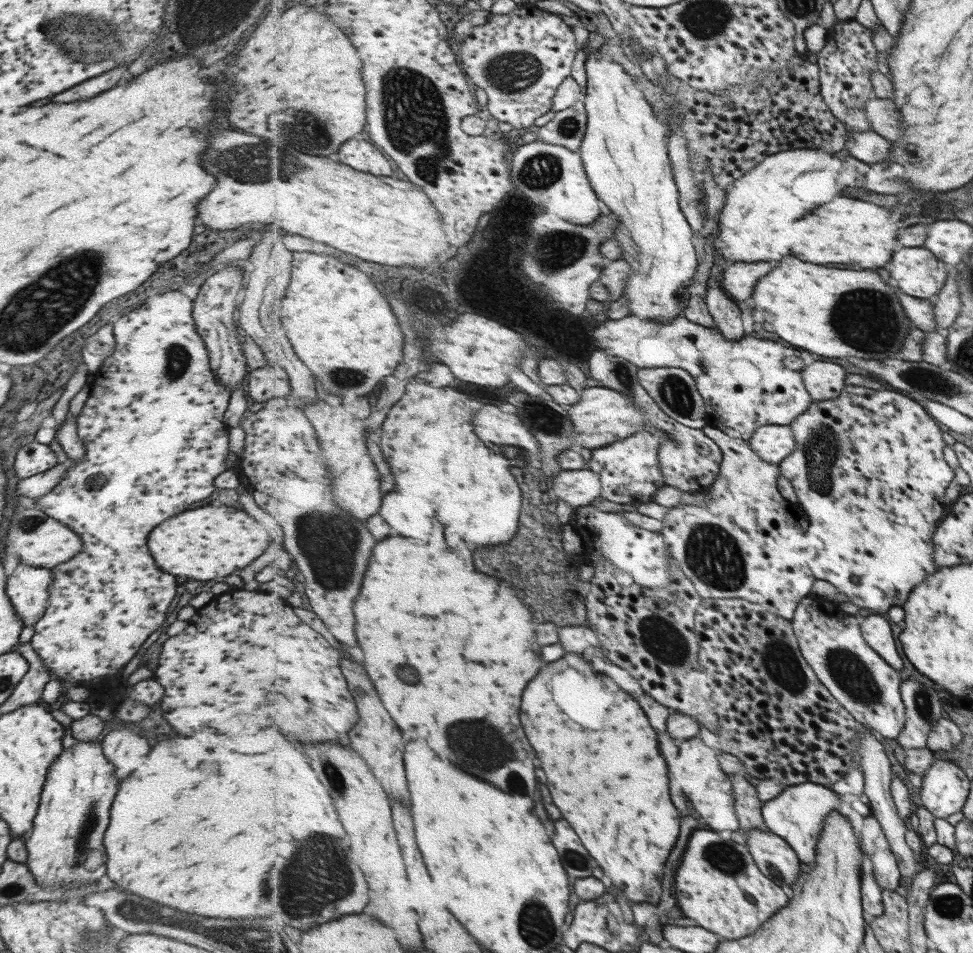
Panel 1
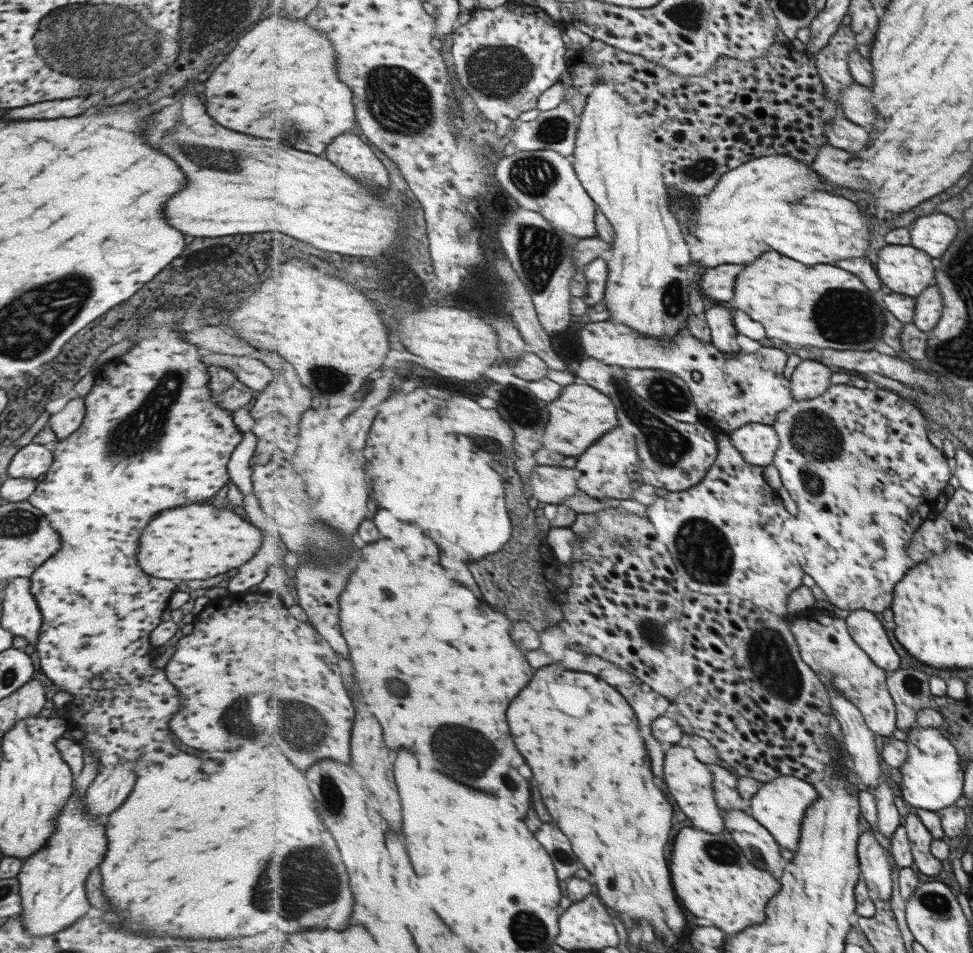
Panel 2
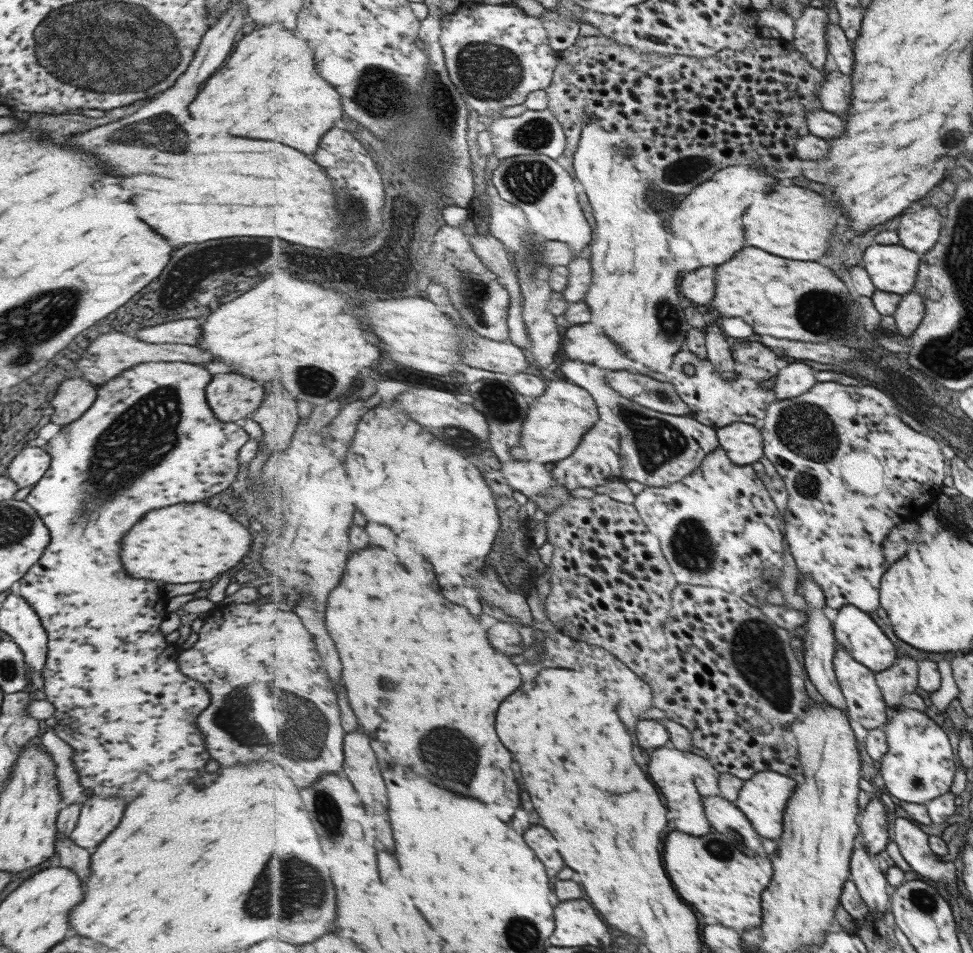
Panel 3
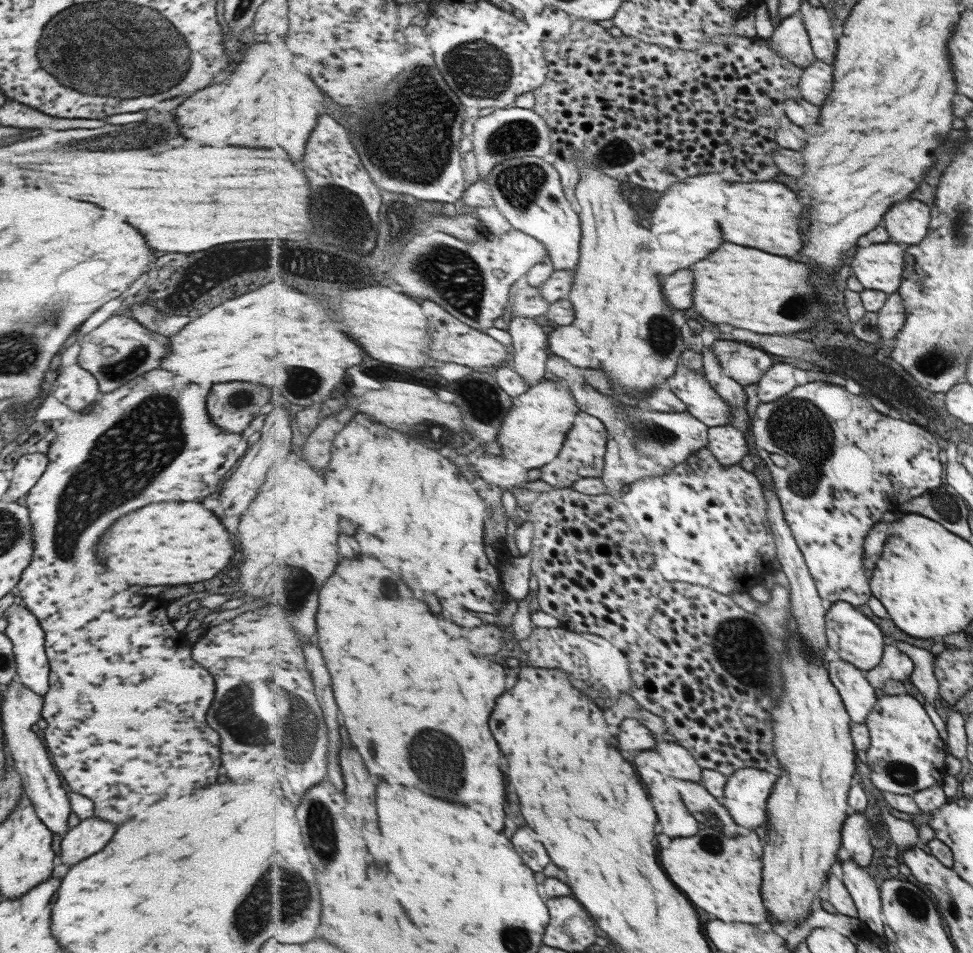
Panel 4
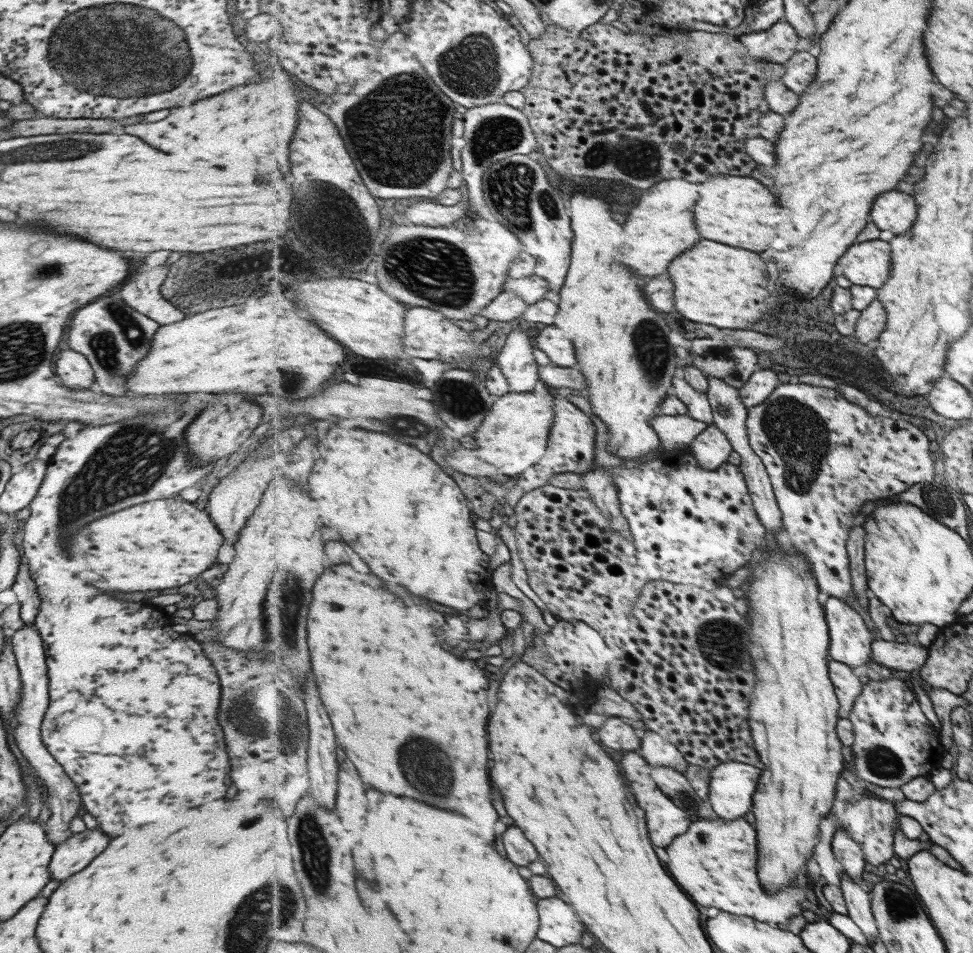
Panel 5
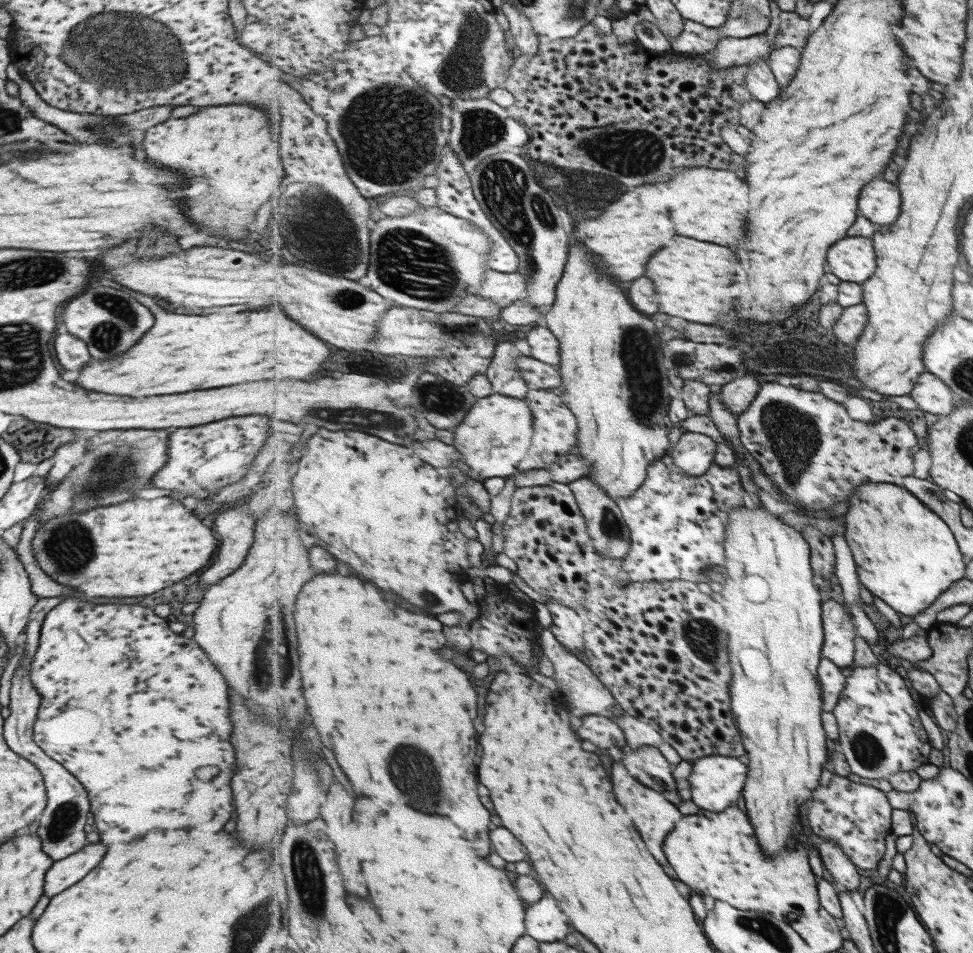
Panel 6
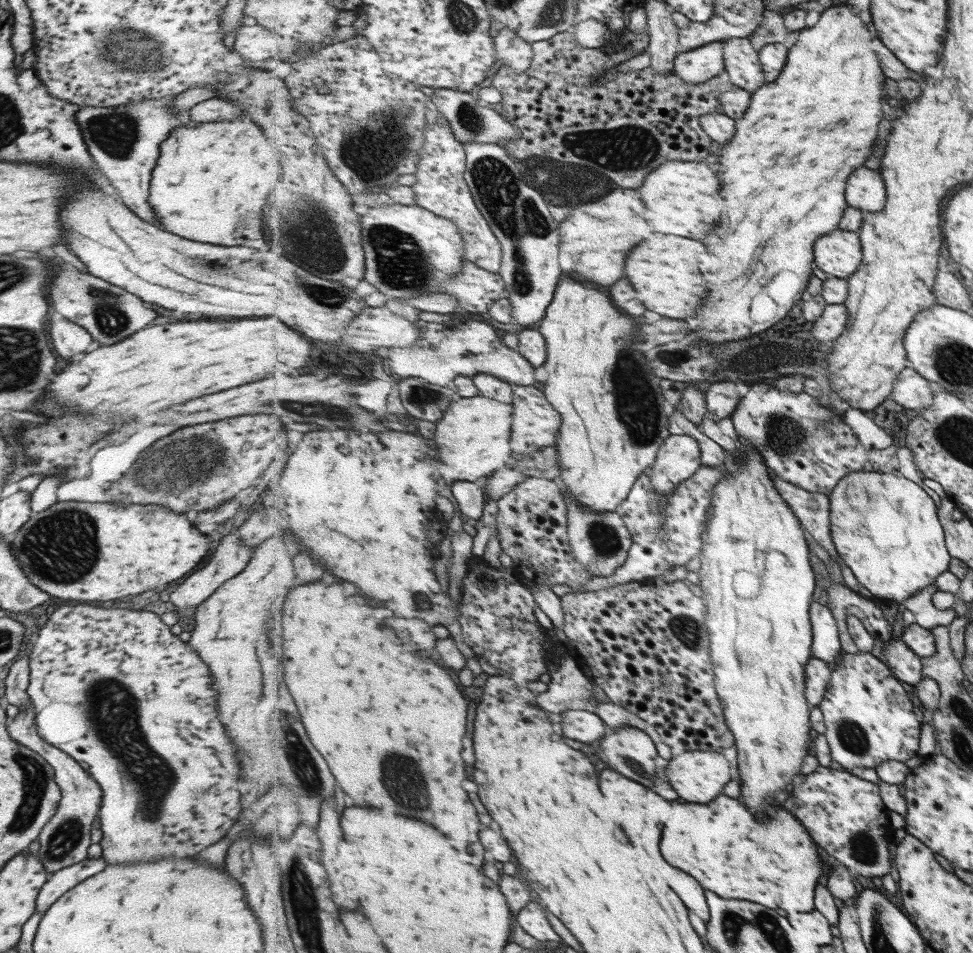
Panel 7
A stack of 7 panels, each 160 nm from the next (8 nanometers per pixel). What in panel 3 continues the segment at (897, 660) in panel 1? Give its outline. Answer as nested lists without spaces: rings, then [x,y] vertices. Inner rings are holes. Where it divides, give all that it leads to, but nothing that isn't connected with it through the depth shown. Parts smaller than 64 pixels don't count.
[[[847,605],[832,614],[837,644],[842,644],[853,655],[856,661],[862,662],[876,673],[891,668],[897,658],[895,644],[887,638],[887,634],[879,628],[879,624],[869,616],[867,611],[858,606]]]

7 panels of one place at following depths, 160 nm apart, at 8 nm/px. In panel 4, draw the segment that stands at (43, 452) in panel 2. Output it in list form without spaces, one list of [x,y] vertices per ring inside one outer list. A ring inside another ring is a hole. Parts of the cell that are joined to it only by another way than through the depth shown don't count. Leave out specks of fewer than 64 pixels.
[[[36,450],[19,456],[11,469],[13,474],[9,480],[9,487],[4,492],[4,500],[15,502],[17,498],[24,497],[37,483],[40,474],[45,470],[47,461],[46,453],[38,453]]]

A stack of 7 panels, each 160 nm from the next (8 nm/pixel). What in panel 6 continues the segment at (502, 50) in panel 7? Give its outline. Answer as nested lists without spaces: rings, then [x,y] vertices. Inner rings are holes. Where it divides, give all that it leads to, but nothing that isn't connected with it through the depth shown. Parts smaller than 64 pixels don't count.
[[[509,1],[504,2],[502,9],[509,21],[509,30],[511,30],[515,47],[521,51],[521,54],[534,55],[539,50],[539,36],[533,30],[532,22]]]

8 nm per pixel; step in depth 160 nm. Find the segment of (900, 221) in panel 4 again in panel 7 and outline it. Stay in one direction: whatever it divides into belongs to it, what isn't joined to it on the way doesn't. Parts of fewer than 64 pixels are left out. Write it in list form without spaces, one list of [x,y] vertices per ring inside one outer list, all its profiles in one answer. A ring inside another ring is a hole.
[[[865,166],[849,178],[846,190],[849,206],[867,212],[881,212],[885,210],[887,195],[887,185],[880,172]]]

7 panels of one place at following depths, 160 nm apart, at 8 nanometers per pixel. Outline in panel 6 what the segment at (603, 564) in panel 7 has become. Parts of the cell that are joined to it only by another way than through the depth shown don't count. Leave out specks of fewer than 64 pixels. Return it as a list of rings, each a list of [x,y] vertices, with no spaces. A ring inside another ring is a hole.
[[[589,476],[570,483],[570,488],[578,498],[579,506],[582,507],[582,511],[587,519],[588,530],[590,531],[596,550],[603,556],[608,556],[610,559],[625,558],[625,556],[629,554],[629,548],[631,548],[632,532],[629,526],[627,526],[618,501],[607,494],[607,492],[593,479],[589,478]]]

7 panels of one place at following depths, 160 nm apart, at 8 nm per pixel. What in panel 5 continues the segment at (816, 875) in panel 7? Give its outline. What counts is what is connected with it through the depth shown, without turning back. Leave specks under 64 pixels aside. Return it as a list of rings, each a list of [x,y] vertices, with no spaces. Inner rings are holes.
[[[741,817],[739,820],[699,820],[691,824],[691,830],[667,848],[669,870],[675,880],[699,902],[701,906],[715,906],[719,910],[751,916],[776,928],[791,916],[803,914],[803,910],[819,908],[817,896],[804,879],[791,884],[791,888],[779,894],[769,894],[757,876],[757,832]]]

